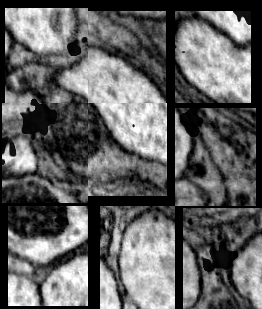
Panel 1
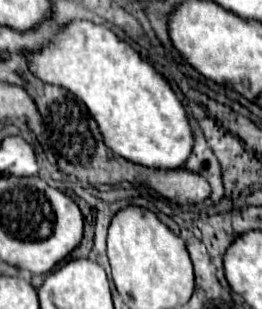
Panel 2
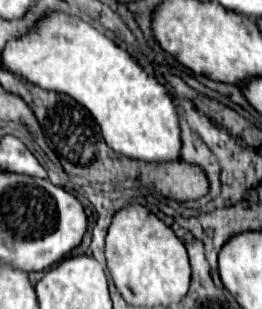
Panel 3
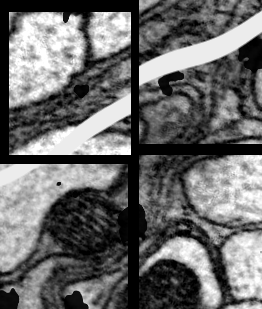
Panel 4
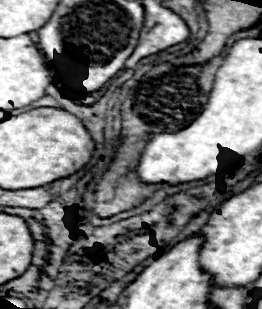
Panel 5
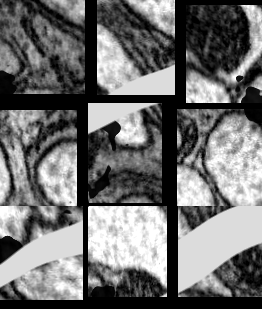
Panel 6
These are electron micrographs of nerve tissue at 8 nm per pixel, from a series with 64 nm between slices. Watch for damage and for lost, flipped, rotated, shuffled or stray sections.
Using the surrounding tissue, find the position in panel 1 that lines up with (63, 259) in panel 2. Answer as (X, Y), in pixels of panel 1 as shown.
(68, 255)

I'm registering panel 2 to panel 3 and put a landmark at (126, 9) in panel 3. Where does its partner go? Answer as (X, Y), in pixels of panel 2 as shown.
(127, 3)

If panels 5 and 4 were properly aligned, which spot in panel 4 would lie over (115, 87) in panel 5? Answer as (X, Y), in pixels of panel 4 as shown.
(152, 237)

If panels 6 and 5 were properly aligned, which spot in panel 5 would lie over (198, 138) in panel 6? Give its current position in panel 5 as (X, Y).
(77, 106)

